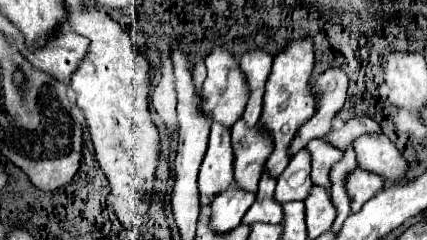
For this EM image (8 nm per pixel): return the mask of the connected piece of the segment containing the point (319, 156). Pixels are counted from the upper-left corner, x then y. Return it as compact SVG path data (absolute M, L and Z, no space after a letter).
M314 138L306 144L308 152L312 154L312 182L316 186L324 186L326 190L330 188L330 180L328 180L328 172L332 168L334 162L338 162L342 158L342 150L322 142L320 138Z

